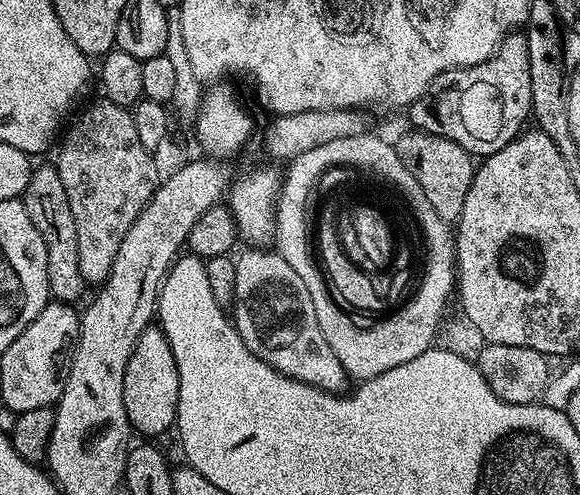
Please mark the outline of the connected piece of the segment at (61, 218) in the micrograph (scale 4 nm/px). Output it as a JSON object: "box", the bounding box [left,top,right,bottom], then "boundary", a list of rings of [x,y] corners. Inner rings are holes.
{"box":[22,164,86,303],"boundary":[[[37,164],[32,170],[32,178],[22,198],[26,215],[34,223],[42,243],[46,245],[46,279],[48,292],[55,300],[76,303],[80,292],[86,289],[82,271],[78,267],[78,231],[74,231],[74,215],[70,215],[70,199],[66,199],[66,187],[58,175],[55,164]]]}

